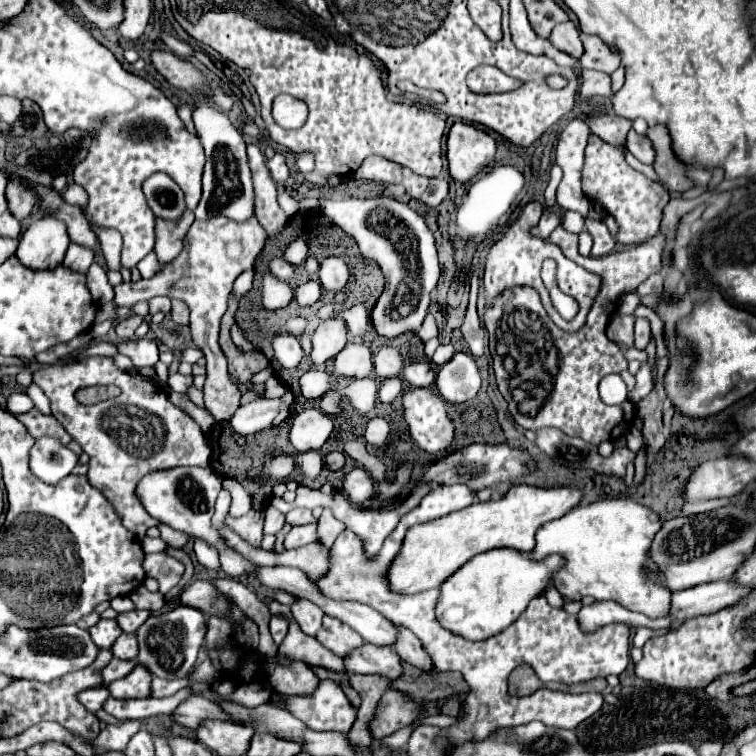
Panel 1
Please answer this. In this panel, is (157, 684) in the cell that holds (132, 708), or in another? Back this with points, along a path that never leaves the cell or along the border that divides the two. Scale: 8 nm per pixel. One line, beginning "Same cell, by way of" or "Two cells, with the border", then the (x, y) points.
Two cells, with the border (150, 696), (155, 698), (171, 697), (172, 695), (175, 695), (180, 689), (183, 689)

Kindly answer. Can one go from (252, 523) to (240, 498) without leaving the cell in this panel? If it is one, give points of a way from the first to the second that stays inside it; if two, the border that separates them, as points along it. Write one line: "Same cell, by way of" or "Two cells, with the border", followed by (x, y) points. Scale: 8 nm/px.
Two cells, with the border (228, 515), (231, 516), (231, 518), (240, 518), (243, 515), (246, 515), (251, 509), (255, 507)

